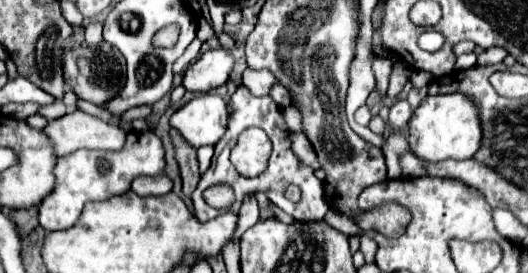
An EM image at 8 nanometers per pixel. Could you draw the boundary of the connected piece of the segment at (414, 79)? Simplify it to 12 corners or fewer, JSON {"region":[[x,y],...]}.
{"region":[[414,70],[410,82],[414,88],[428,86],[432,74]]}

